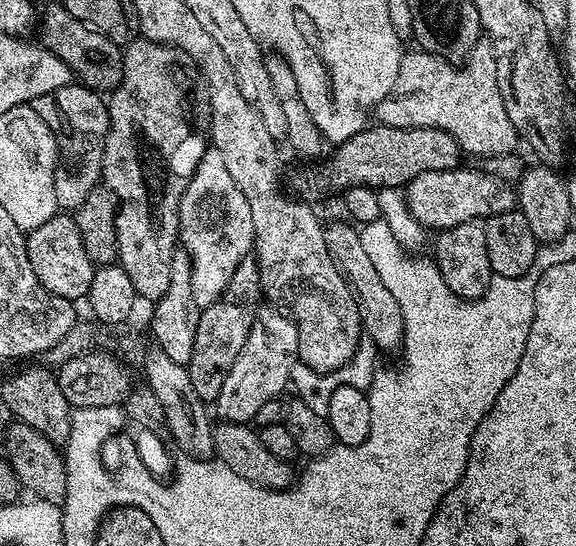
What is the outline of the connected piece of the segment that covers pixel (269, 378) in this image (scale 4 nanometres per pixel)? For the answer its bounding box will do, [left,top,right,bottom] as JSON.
[214,308,298,425]

